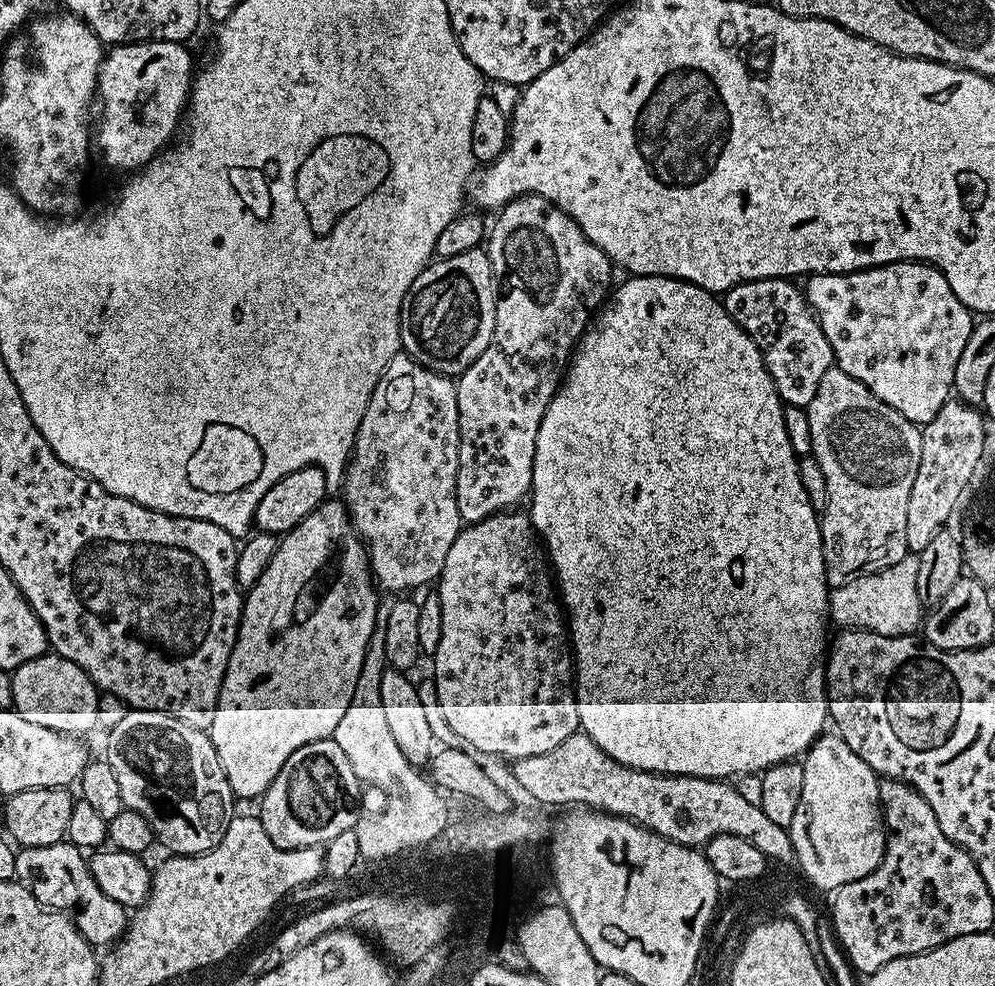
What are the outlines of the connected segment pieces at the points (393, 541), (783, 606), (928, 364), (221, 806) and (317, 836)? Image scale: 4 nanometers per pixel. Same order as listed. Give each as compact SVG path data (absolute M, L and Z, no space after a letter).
M403 350L397 352L384 367L378 386L374 386L374 394L370 394L342 481L343 506L352 519L353 528L366 541L373 581L385 593L404 594L407 588L420 588L431 580L432 583L439 581L446 554L450 554L450 546L454 546L454 538L462 527L456 497L459 449L456 380L422 366Z
M629 275L627 279L625 284L617 283L615 285L610 299L595 313L594 323L590 330L585 331L584 335L580 337L566 369L566 375L560 387L556 389L554 398L542 418L542 426L538 428L538 438L534 448L534 466L532 467L530 515L532 525L536 528L536 534L542 538L543 547L546 549L563 611L570 617L570 647L574 657L574 687L580 727L590 738L594 738L596 745L611 760L616 760L619 764L625 764L628 768L637 768L643 772L665 772L671 776L701 776L707 780L724 780L732 778L728 776L739 778L749 774L760 774L765 768L770 768L774 764L786 764L803 757L809 746L825 731L830 720L828 686L824 682L826 649L830 644L830 632L828 636L830 589L824 573L824 551L822 550L818 510L810 502L806 490L802 490L800 462L798 455L791 448L790 436L787 434L786 424L783 421L785 405L766 370L762 354L758 350L758 346L754 346L750 334L746 334L746 330L742 330L742 326L738 326L738 322L734 322L734 318L730 318L730 314L726 314L723 303L704 288L694 286L685 280L676 280L672 276Z
M900 260L896 264L886 264L879 268L863 268L860 272L817 272L807 277L806 284L808 284L808 288L806 287L808 307L816 313L822 326L822 334L826 334L826 342L830 342L835 367L850 374L850 378L862 382L862 386L866 386L879 400L886 402L886 406L901 412L911 424L923 426L930 423L953 395L954 370L958 366L958 357L970 338L974 323L973 313L956 297L954 290L950 290L950 282L946 282L944 273L930 264L921 264L915 260Z
M134 708L122 718L122 722L118 722L118 726L107 729L106 736L106 759L118 778L124 807L142 814L142 818L150 822L157 845L169 848L167 851L177 856L201 856L219 846L234 815L234 797L208 732L186 726L186 722L164 712Z
M332 738L298 746L298 750L294 750L294 754L286 758L282 770L278 770L278 778L274 778L264 795L259 797L258 815L262 822L262 830L270 834L270 842L274 842L274 846L281 850L327 846L338 834L355 829L362 816L361 789L362 783L355 776L350 760Z

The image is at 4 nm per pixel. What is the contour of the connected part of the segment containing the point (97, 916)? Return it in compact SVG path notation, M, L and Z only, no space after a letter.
M61 842L37 848L20 848L16 853L15 879L32 891L32 896L43 906L74 915L76 929L93 946L115 945L124 935L129 913L114 898L106 898L88 869L85 853L73 844Z

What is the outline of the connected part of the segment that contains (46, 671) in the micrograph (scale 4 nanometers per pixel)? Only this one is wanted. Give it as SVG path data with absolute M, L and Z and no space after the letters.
M45 654L15 668L11 678L12 708L22 714L26 722L79 737L97 727L101 693L94 681L74 662L55 654Z

